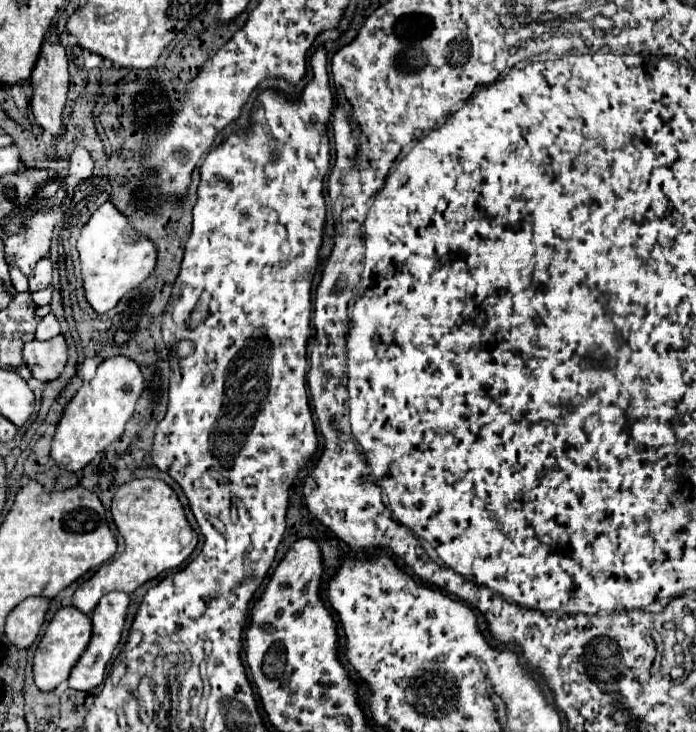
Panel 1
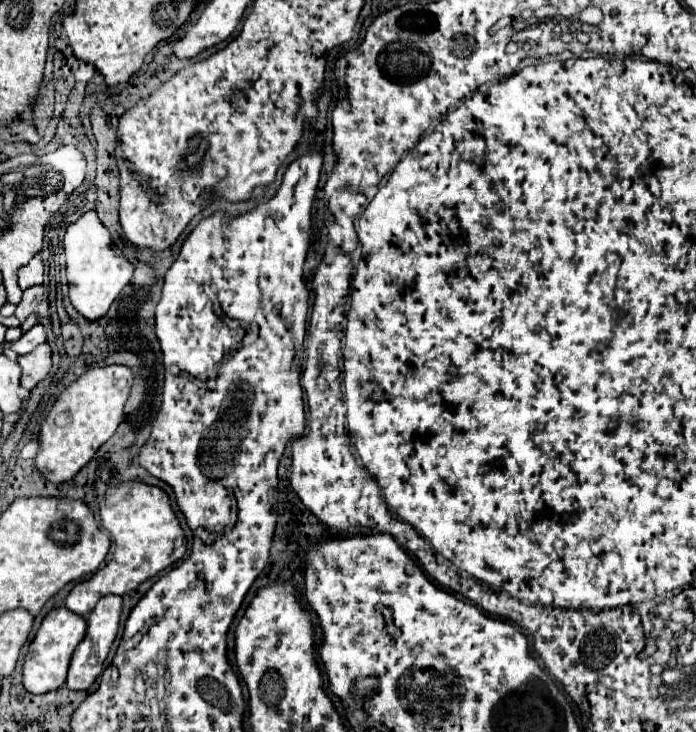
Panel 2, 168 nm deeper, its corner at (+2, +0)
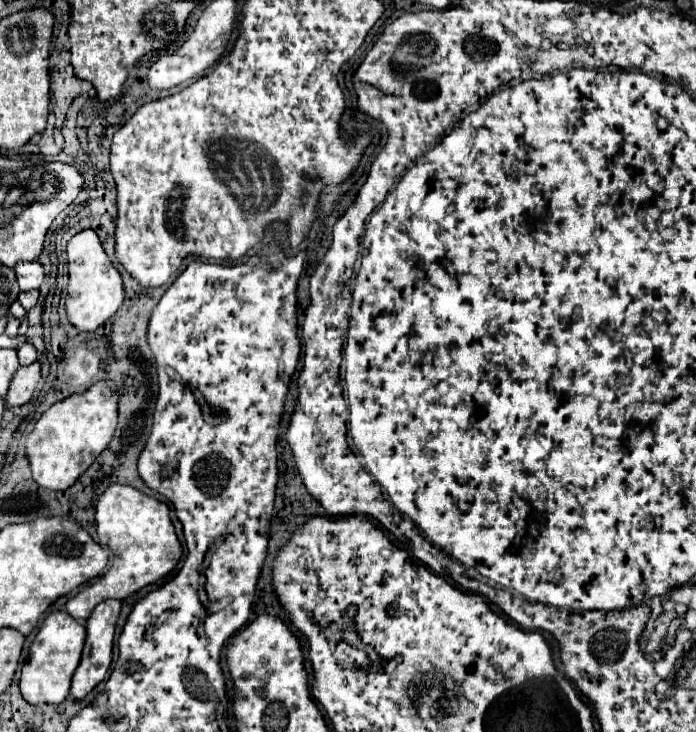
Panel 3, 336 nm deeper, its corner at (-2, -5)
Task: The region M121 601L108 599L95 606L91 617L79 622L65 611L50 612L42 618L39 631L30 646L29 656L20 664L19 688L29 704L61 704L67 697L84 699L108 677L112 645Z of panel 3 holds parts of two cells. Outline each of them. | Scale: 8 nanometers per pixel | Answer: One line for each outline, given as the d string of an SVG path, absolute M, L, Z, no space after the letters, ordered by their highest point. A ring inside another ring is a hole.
M108 599L100 602L100 605L95 606L91 617L85 621L87 636L84 644L84 649L81 655L80 662L76 667L71 681L70 697L75 700L84 699L108 677L110 664L112 662L112 645L114 644L114 635L116 632L116 623L120 616L121 601Z
M65 611L50 612L42 618L39 627L29 656L20 664L20 692L29 704L61 704L70 696L72 677L81 659L87 630L84 622Z

